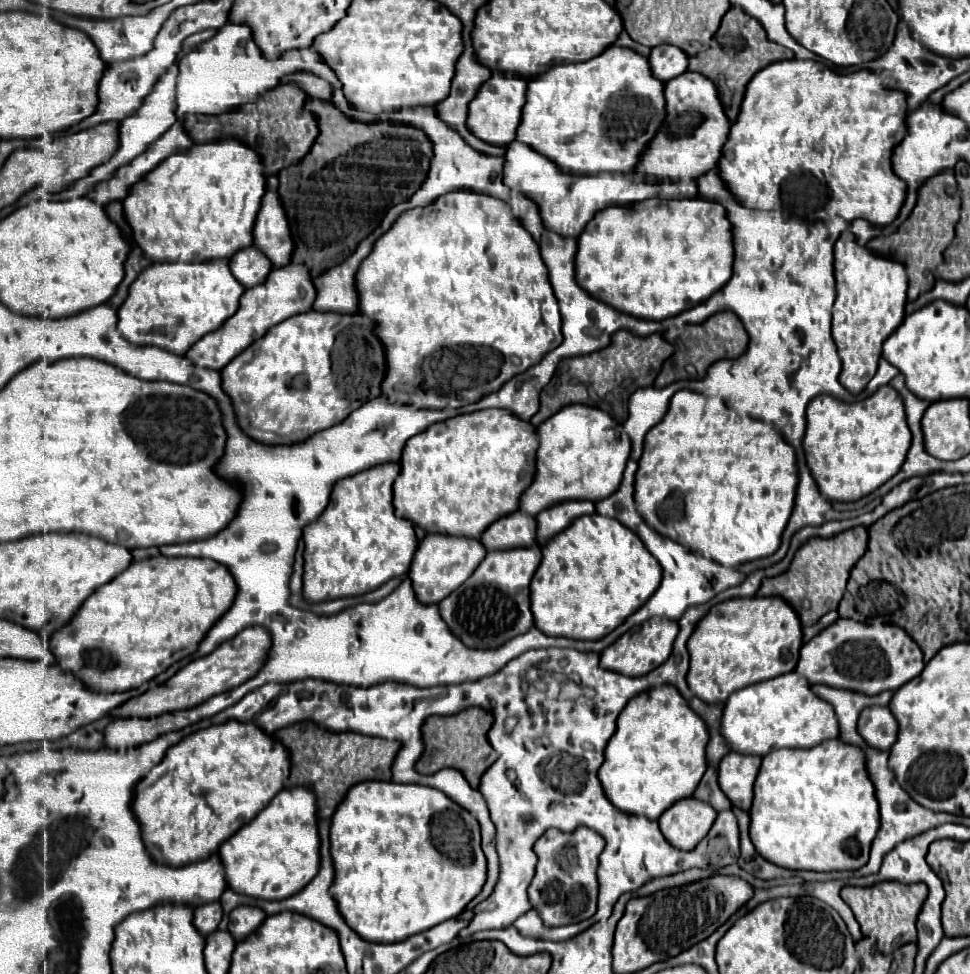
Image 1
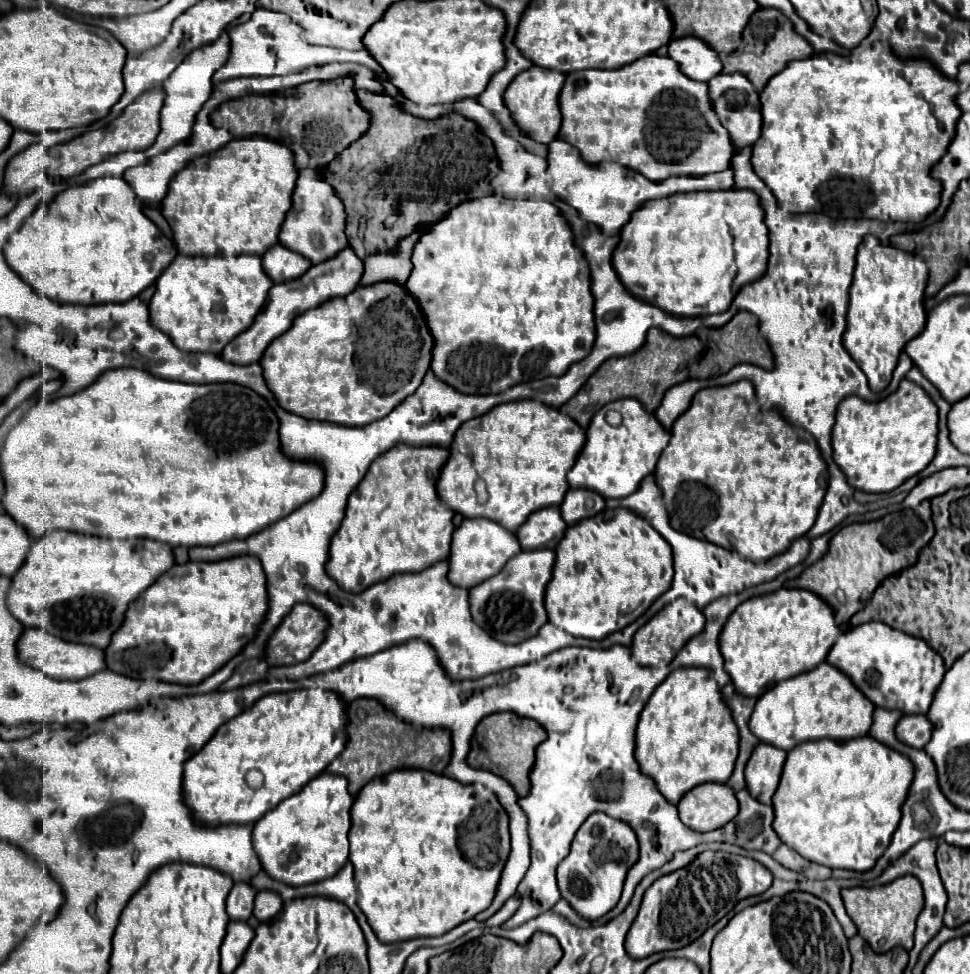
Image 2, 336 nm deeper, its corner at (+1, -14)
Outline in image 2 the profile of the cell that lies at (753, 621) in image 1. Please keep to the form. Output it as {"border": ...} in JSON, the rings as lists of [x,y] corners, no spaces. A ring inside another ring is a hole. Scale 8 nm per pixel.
{"border":[[[781,588],[777,592],[769,592],[751,600],[745,600],[727,620],[721,632],[721,654],[725,658],[725,670],[731,674],[731,680],[737,692],[745,696],[761,696],[777,682],[793,678],[801,672],[813,670],[817,664],[825,662],[831,646],[841,636],[837,622],[833,620],[833,608],[819,600],[817,594],[809,590],[795,590],[795,588]]]}

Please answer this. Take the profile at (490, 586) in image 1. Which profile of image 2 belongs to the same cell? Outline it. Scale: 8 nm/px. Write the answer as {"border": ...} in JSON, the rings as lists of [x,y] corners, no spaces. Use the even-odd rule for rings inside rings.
{"border":[[[541,548],[541,552],[519,552],[513,556],[497,576],[481,582],[471,590],[473,620],[493,638],[507,644],[517,644],[535,636],[547,622],[543,600],[545,586],[551,580],[553,564],[555,552],[549,552],[549,548]]]}

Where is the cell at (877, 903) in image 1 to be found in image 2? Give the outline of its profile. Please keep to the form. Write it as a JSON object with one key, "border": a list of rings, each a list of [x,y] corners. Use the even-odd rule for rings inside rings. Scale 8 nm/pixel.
{"border":[[[901,876],[889,884],[875,888],[843,888],[841,898],[849,918],[855,922],[859,936],[863,936],[875,952],[887,952],[895,946],[913,948],[915,920],[923,908],[923,888],[915,876]]]}

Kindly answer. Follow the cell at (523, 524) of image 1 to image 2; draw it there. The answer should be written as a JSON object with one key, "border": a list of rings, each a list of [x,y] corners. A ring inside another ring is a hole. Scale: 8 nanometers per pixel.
{"border":[[[549,506],[533,512],[527,522],[517,530],[517,538],[523,550],[537,548],[555,548],[565,536],[565,520],[561,520],[561,508]]]}

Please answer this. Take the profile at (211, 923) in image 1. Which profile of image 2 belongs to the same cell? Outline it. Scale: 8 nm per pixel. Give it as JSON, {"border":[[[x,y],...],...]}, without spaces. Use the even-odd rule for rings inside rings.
{"border":[[[249,882],[235,884],[227,898],[227,914],[231,916],[231,920],[247,920],[253,912],[255,896],[257,890]]]}

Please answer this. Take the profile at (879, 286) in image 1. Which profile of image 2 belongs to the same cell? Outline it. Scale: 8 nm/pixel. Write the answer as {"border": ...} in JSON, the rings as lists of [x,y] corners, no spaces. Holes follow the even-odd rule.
{"border":[[[865,236],[857,250],[843,344],[865,372],[869,386],[875,392],[889,386],[901,350],[925,328],[927,274],[929,268],[919,256],[893,246],[883,246],[875,236]]]}

